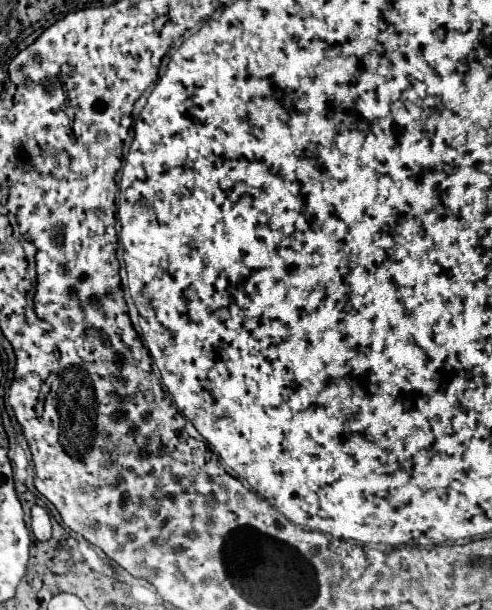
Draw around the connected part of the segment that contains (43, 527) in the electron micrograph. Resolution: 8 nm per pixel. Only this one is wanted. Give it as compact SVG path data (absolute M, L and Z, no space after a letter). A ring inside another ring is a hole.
M40 505L32 507L32 533L34 533L34 537L38 541L48 541L52 537L50 517L48 517L48 513Z

